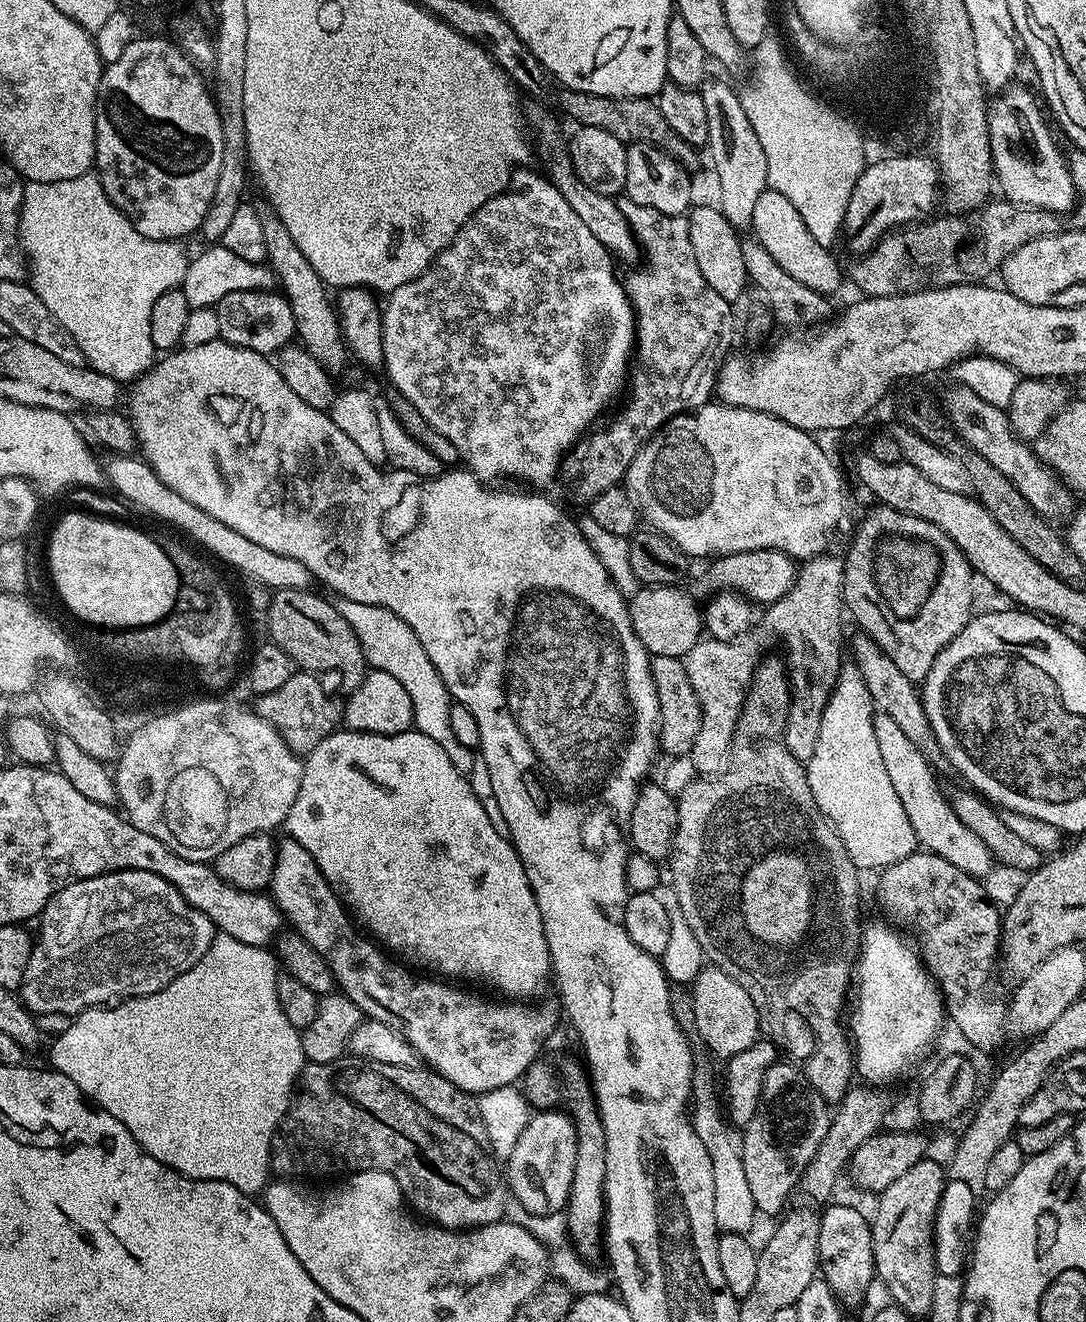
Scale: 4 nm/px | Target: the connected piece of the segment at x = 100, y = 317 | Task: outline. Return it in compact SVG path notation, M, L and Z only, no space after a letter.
M95 174L79 176L78 178L66 178L62 182L25 183L24 197L20 207L19 238L25 257L30 261L30 283L33 290L38 294L38 298L42 298L42 302L46 302L46 310L50 310L50 314L54 314L54 318L58 318L59 324L74 338L79 349L82 350L85 363L95 369L96 372L106 374L107 377L112 377L121 382L131 382L144 372L148 372L158 359L156 349L150 341L151 311L154 302L158 302L158 298L162 298L162 294L166 294L166 290L183 285L190 259L187 243L184 240L151 240L142 234L138 234L138 230L134 230L130 221L108 200L106 190L102 190L100 177Z

